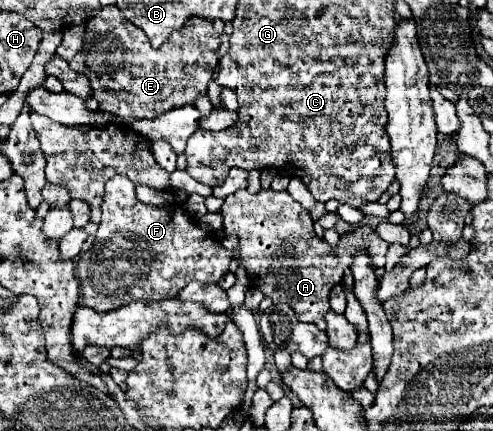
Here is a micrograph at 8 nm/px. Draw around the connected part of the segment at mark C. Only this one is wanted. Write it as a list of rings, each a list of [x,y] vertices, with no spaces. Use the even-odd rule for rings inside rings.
[[[359,33],[359,51],[343,51],[339,47],[329,47],[329,49],[323,49],[319,47],[317,51],[307,51],[307,61],[301,63],[301,65],[307,65],[307,71],[303,77],[297,77],[297,81],[239,81],[239,75],[233,77],[233,67],[227,67],[227,73],[223,71],[221,67],[221,79],[219,83],[223,87],[229,87],[229,89],[251,89],[253,93],[237,93],[237,99],[239,99],[239,121],[227,129],[227,131],[217,131],[217,133],[203,133],[203,131],[197,131],[189,141],[187,141],[187,149],[185,149],[185,157],[187,157],[187,173],[199,181],[199,183],[205,183],[209,187],[215,187],[215,185],[221,185],[227,171],[231,167],[241,167],[241,169],[265,169],[265,167],[275,167],[279,171],[287,171],[289,177],[299,177],[307,187],[309,191],[313,193],[313,197],[317,201],[329,201],[329,199],[337,199],[339,203],[347,203],[355,209],[359,209],[363,203],[369,203],[369,201],[377,201],[381,197],[381,193],[389,187],[389,183],[395,179],[395,169],[393,169],[393,161],[391,161],[391,149],[389,149],[389,137],[385,133],[385,107],[383,107],[383,101],[385,101],[385,83],[383,83],[383,57],[371,57],[371,45],[367,45],[365,53],[363,53],[363,45],[361,45],[361,33]]]

